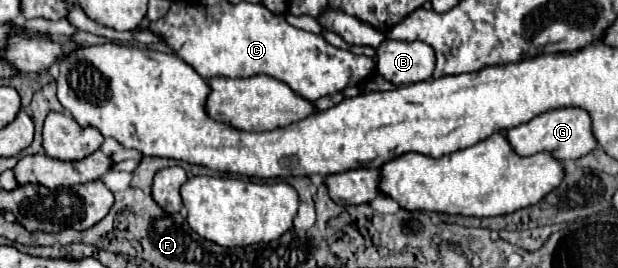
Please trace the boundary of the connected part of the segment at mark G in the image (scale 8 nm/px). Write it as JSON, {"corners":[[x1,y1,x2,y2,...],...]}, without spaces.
{"corners":[[558,108,558,110,544,112,526,124,510,128,506,132,506,138,508,138,510,146,514,148,514,152,520,156,532,156,536,152,546,150,556,160,576,160,576,158,582,158,596,148,596,140,592,136,590,116,578,108]]}

